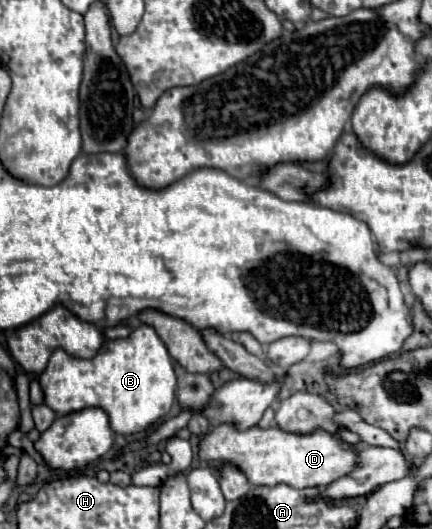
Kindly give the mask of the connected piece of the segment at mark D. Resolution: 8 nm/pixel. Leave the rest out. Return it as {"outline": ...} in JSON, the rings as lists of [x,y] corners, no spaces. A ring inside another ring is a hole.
{"outline":[[[219,424],[201,440],[199,454],[213,470],[215,462],[239,462],[239,466],[247,470],[247,478],[251,478],[253,486],[287,484],[301,490],[307,486],[329,486],[331,482],[351,474],[351,470],[357,468],[359,446],[359,434],[349,428],[339,428],[337,432],[319,428],[311,434],[293,434],[279,426],[251,426],[239,430],[233,424]],[[343,444],[351,444],[351,448],[345,448]]]}

